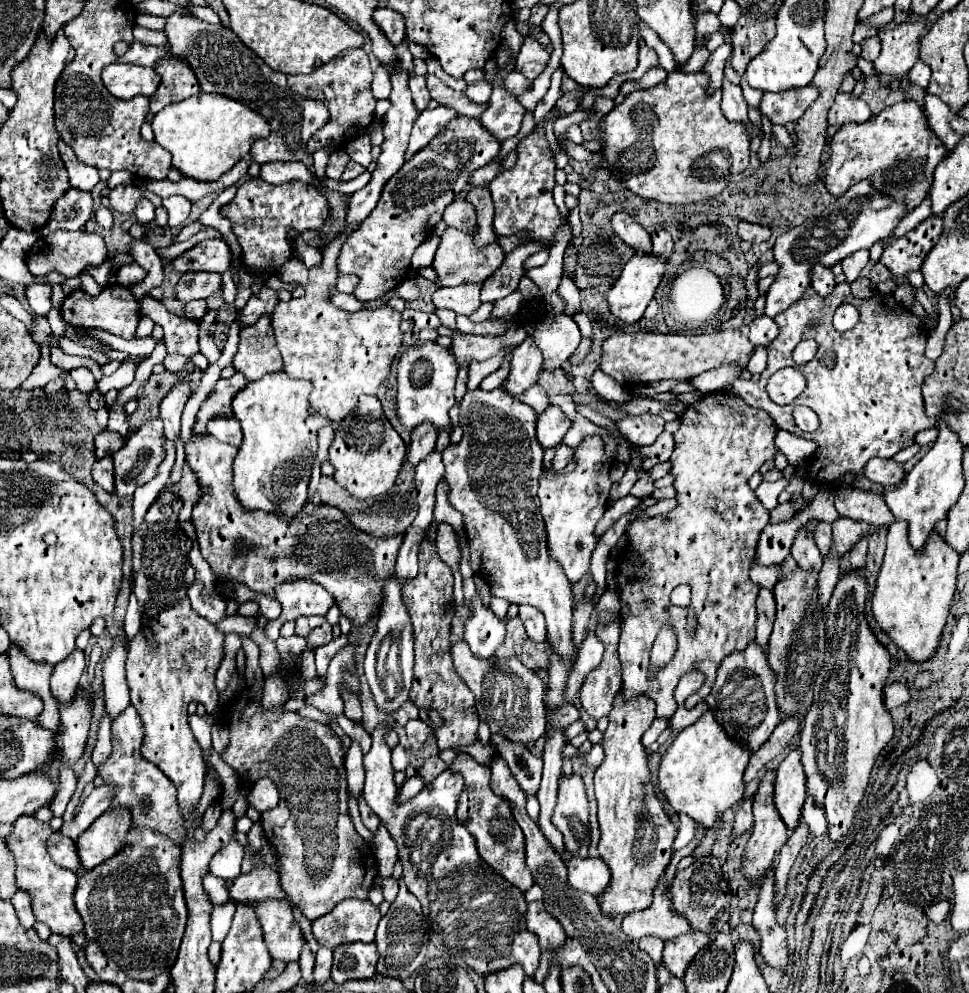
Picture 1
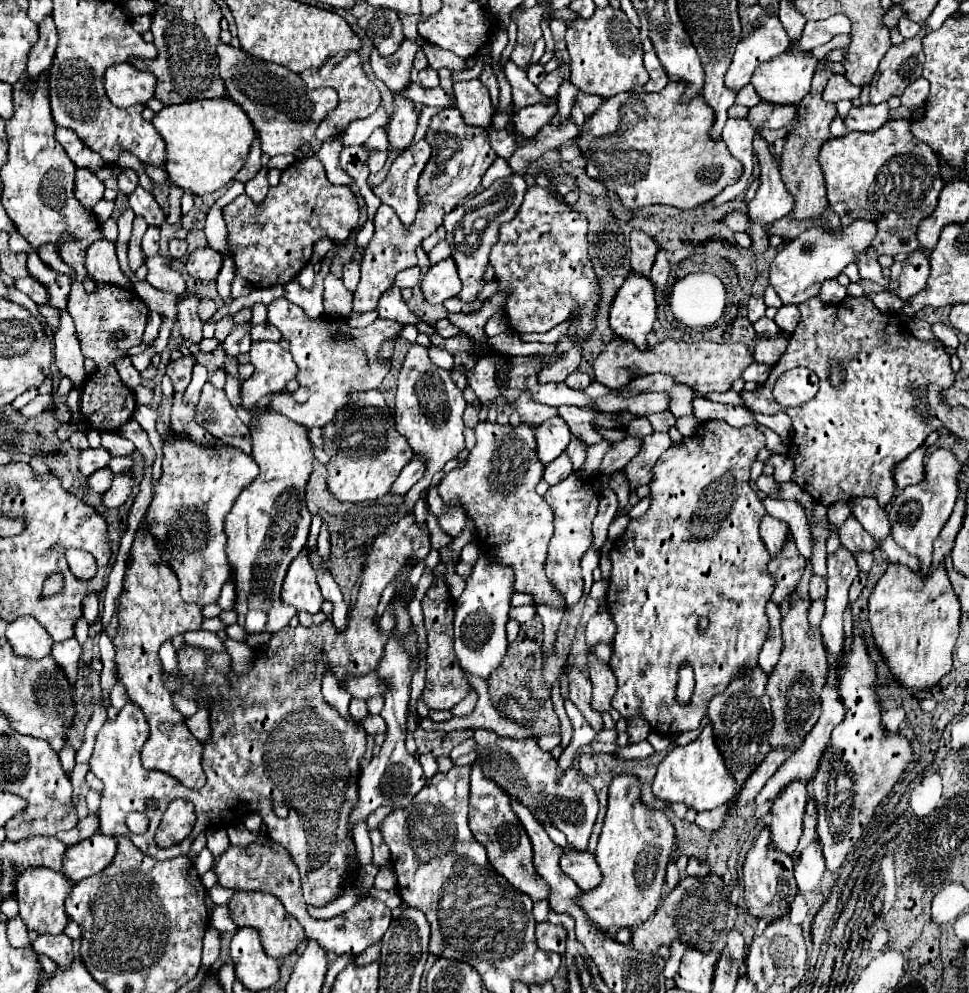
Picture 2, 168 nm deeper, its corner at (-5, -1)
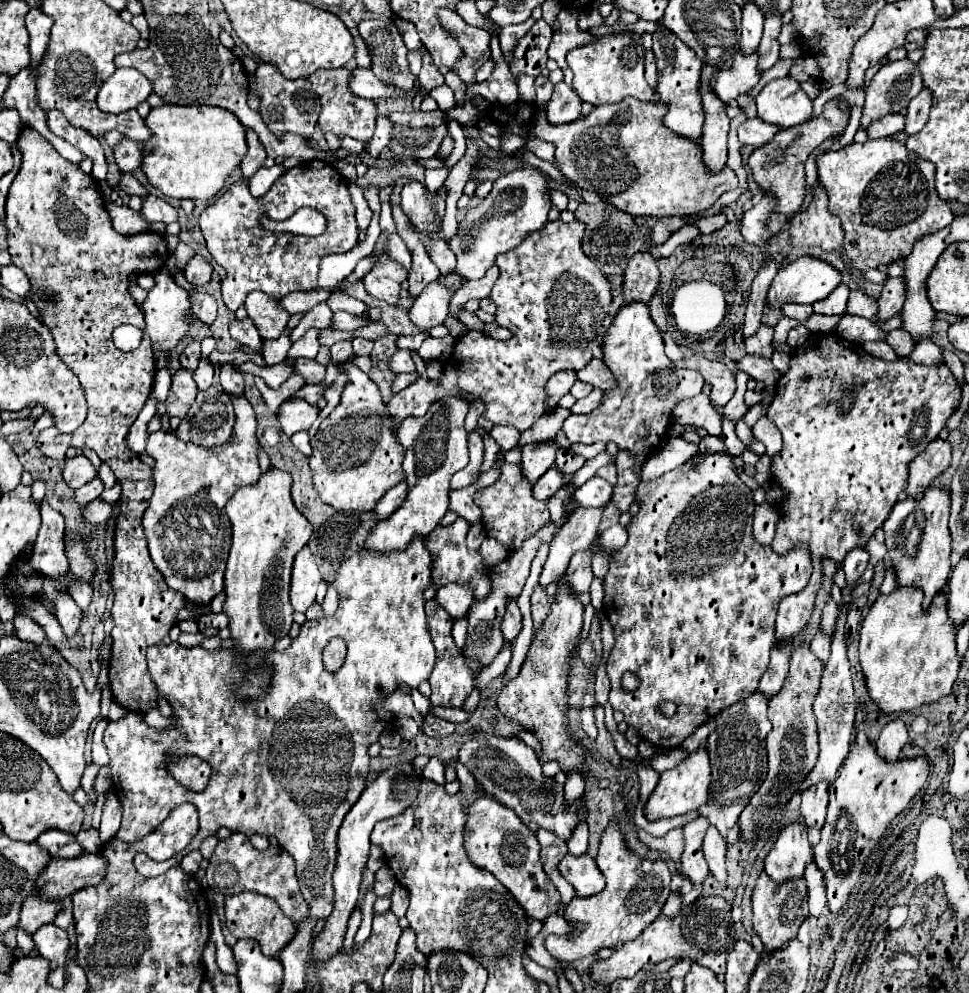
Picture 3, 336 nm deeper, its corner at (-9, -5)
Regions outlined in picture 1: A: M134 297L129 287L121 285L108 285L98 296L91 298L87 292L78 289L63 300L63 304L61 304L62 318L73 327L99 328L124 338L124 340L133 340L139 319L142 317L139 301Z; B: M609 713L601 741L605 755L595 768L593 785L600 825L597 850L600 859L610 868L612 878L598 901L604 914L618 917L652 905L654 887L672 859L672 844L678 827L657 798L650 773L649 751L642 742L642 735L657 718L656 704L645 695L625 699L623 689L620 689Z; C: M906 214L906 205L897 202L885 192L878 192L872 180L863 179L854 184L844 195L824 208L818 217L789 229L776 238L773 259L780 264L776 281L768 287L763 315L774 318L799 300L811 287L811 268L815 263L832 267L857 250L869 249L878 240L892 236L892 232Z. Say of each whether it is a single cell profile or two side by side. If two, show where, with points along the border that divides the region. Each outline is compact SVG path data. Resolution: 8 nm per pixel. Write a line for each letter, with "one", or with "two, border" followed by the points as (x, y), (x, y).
A: one
B: one
C: one

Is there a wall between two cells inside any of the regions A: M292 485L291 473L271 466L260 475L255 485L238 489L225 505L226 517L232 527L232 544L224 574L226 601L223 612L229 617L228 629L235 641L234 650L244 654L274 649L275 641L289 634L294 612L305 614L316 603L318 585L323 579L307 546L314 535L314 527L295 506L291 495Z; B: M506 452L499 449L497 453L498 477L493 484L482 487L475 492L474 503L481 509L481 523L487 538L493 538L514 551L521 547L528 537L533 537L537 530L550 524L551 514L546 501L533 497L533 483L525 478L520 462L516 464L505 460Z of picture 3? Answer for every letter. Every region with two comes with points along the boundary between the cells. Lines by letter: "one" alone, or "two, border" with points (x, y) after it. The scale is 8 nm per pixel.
A: two, border (306, 546), (294, 557), (290, 572), (289, 601), (294, 611)
B: one

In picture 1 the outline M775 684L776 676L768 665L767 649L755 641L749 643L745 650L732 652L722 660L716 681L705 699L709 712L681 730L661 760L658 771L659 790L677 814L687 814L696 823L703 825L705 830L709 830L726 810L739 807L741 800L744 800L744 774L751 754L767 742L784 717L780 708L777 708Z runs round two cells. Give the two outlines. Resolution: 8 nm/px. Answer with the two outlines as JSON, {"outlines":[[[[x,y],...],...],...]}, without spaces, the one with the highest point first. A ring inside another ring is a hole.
{"outlines":[[[[753,641],[745,650],[732,652],[722,660],[705,703],[727,734],[755,753],[784,717],[777,708],[775,684],[776,676],[768,665],[767,649]]],[[[712,711],[687,726],[663,755],[658,771],[659,790],[677,814],[687,814],[709,830],[726,810],[737,809],[744,800],[744,774],[753,752],[729,736]]]]}

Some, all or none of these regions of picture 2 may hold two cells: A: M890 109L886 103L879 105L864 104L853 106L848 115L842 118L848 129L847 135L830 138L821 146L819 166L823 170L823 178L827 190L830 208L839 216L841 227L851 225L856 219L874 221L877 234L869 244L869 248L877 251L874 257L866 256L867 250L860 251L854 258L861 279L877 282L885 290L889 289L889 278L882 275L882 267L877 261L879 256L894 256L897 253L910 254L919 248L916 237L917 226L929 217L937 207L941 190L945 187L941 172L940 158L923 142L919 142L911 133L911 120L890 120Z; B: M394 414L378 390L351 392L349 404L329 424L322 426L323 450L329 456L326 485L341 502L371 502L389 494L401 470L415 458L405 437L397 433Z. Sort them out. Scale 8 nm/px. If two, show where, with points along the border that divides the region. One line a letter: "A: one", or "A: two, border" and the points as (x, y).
A: two, border (889, 120), (870, 132), (858, 130), (851, 130), (849, 132)
B: one

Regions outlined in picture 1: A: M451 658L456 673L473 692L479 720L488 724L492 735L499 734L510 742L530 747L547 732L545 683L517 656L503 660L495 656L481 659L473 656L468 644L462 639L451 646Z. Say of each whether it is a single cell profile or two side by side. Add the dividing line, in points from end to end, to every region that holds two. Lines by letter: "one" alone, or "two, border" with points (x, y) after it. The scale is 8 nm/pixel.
A: one

